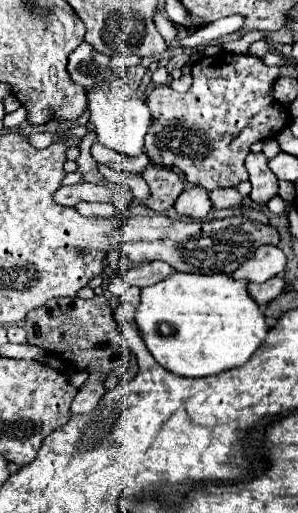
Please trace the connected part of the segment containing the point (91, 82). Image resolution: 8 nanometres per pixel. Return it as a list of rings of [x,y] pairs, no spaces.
[[[84,41],[80,47],[76,47],[76,51],[70,53],[70,59],[68,59],[70,79],[76,85],[82,85],[84,89],[92,91],[98,85],[114,79],[116,73],[110,61],[112,57],[104,53],[96,53],[96,49]]]

